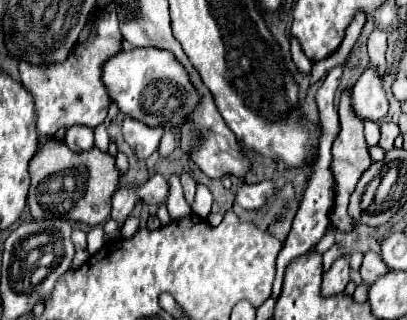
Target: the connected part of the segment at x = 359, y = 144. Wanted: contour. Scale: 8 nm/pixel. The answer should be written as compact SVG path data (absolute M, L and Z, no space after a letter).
M343 93L341 97L341 105L339 105L339 119L341 119L341 133L337 135L335 143L333 143L333 163L331 163L331 171L333 171L333 177L335 177L335 195L333 195L333 205L331 205L331 211L329 211L329 217L331 217L331 225L339 231L353 231L355 229L355 223L353 223L353 217L349 215L347 207L349 207L349 197L351 193L355 191L355 185L357 181L361 179L361 175L369 169L371 165L371 157L369 157L369 151L367 151L367 143L365 143L365 137L363 137L363 121L359 121L355 115L353 115L353 107L349 103L351 99L351 93Z

